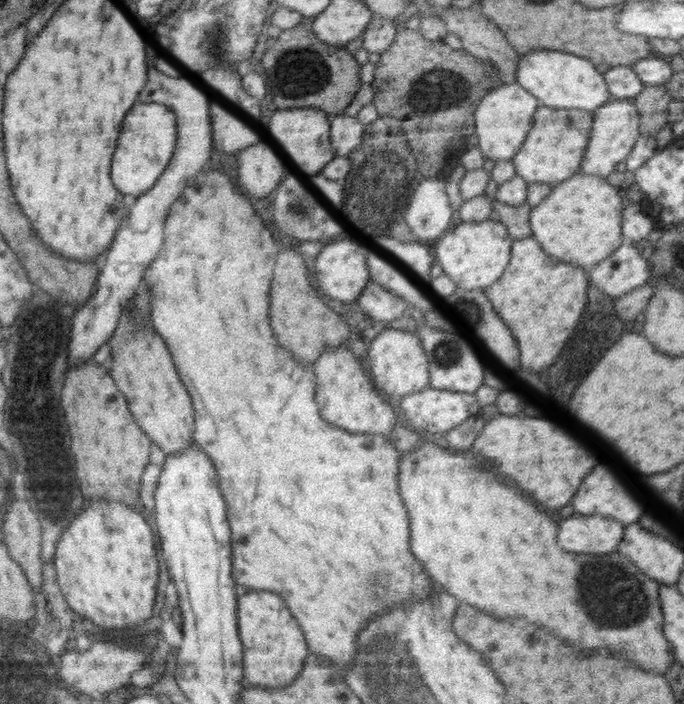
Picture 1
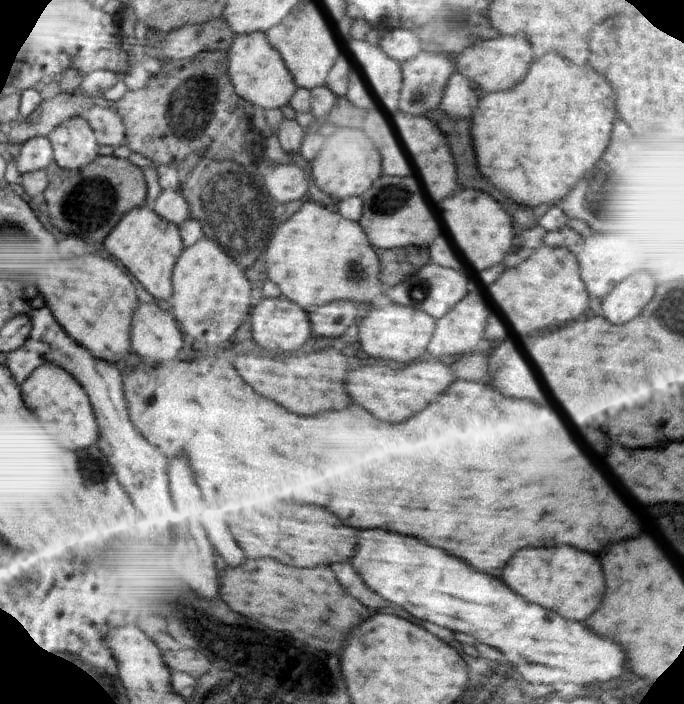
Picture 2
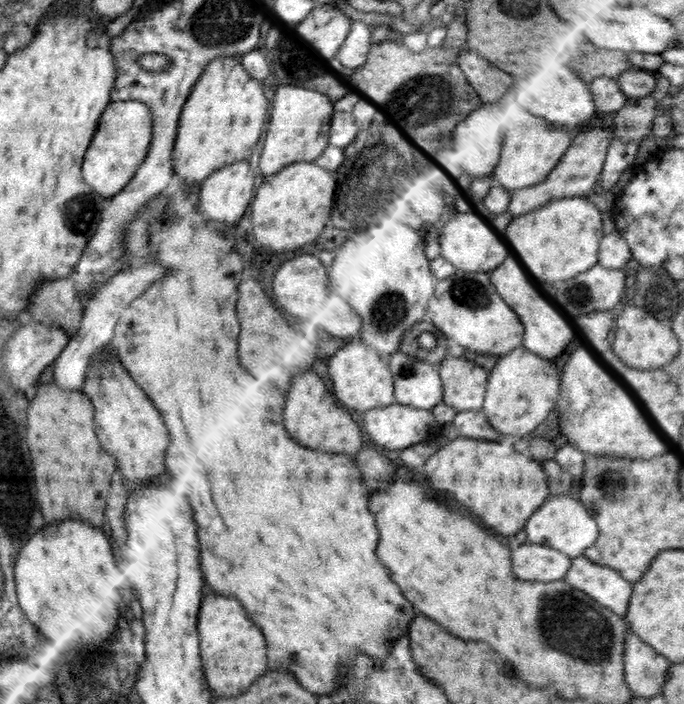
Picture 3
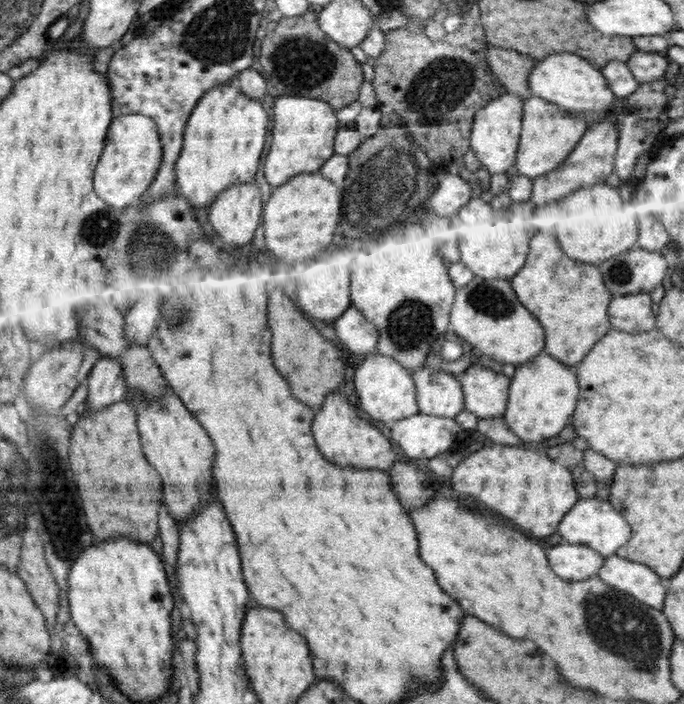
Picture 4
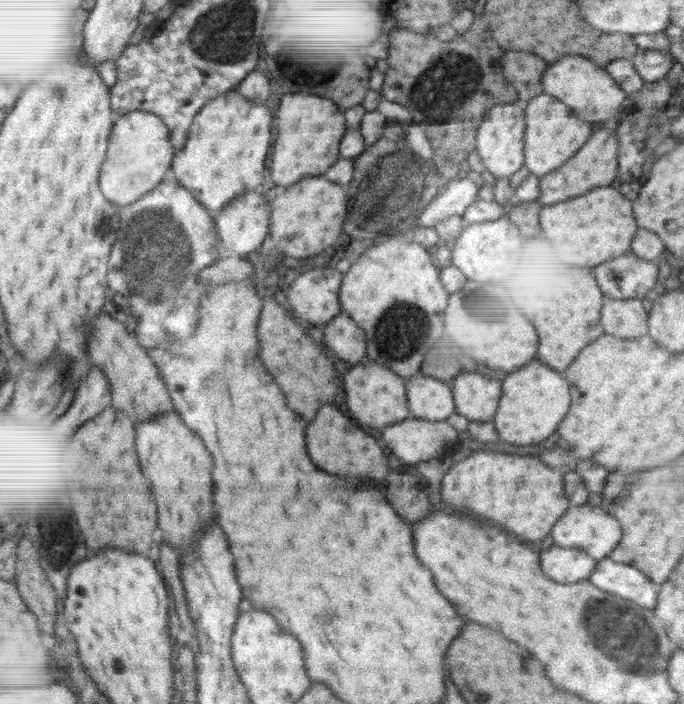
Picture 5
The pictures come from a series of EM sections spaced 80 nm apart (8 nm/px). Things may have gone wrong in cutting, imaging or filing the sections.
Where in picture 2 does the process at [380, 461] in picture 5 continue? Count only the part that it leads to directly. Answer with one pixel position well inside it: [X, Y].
[392, 393]

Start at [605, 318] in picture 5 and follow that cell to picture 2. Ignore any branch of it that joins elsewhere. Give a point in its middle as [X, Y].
[460, 100]

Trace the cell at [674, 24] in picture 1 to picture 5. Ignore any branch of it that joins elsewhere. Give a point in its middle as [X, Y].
[639, 14]

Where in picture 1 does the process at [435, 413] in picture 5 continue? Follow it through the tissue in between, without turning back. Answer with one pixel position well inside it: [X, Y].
[455, 363]

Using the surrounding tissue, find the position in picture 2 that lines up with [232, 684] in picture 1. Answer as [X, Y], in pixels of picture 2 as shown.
[563, 635]

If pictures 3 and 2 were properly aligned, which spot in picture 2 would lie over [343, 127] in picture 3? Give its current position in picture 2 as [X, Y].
[173, 208]

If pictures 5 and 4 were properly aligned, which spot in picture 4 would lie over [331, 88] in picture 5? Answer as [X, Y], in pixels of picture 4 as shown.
[324, 89]

